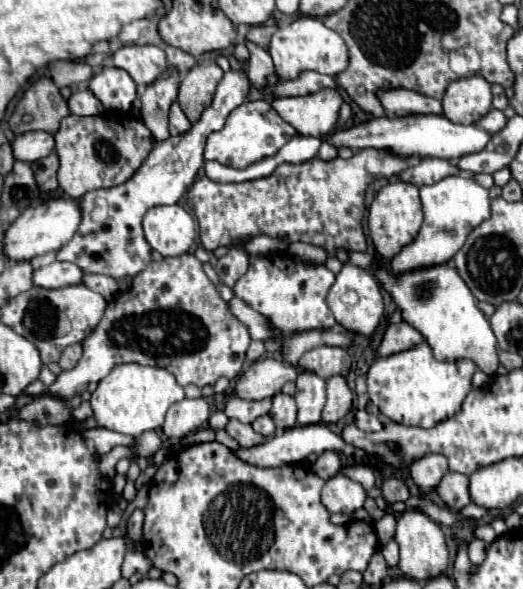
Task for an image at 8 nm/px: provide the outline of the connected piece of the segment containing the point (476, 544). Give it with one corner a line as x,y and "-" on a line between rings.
473,539
469,543
469,559
473,563
473,567
479,567
485,559
485,549
487,549
487,543
481,541
481,539

